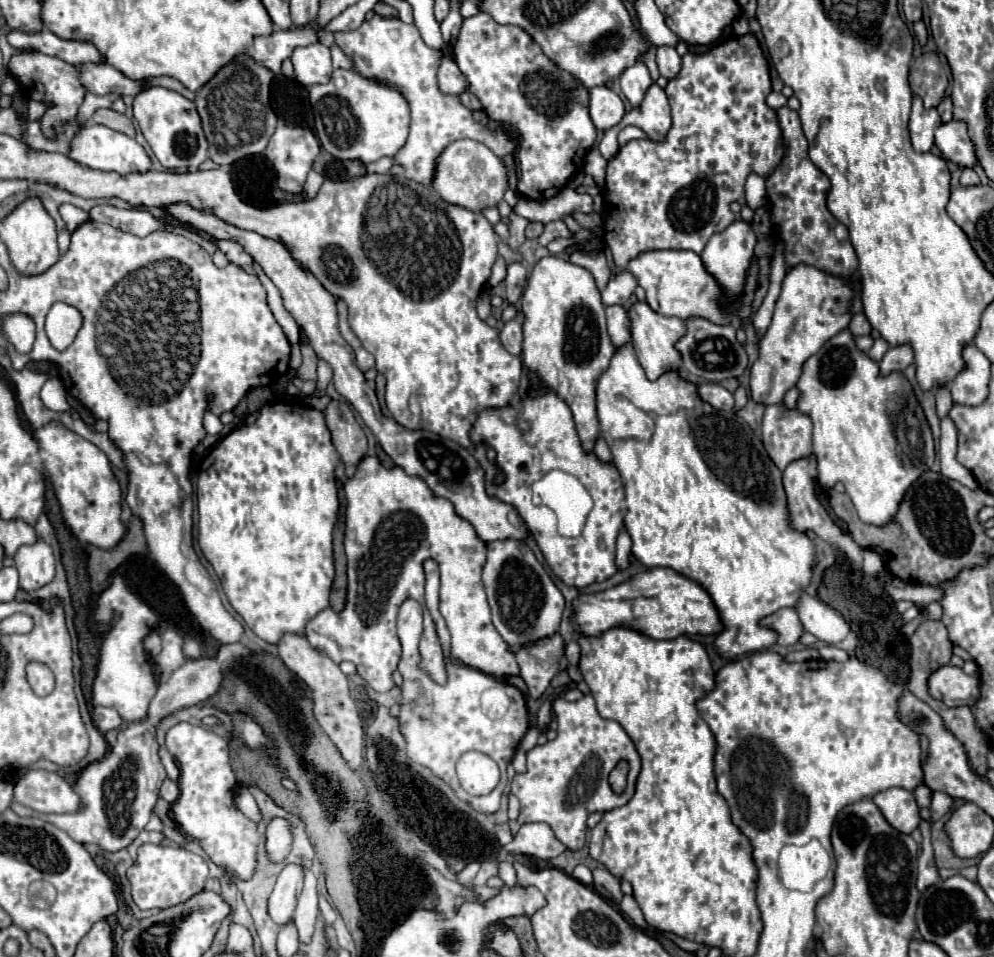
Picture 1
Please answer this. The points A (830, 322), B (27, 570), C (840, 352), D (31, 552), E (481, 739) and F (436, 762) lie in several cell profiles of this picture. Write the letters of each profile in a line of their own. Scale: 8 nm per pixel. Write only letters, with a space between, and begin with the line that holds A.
A
B D
C
E F

